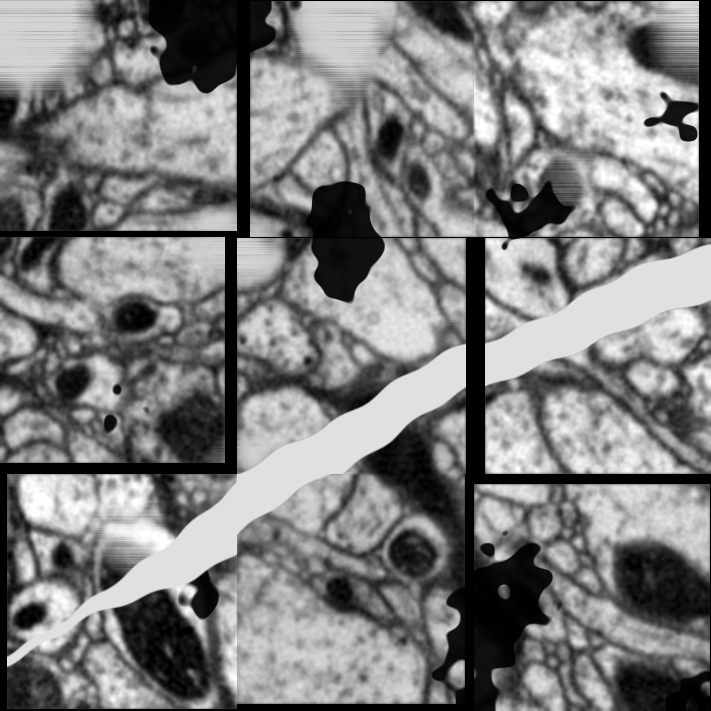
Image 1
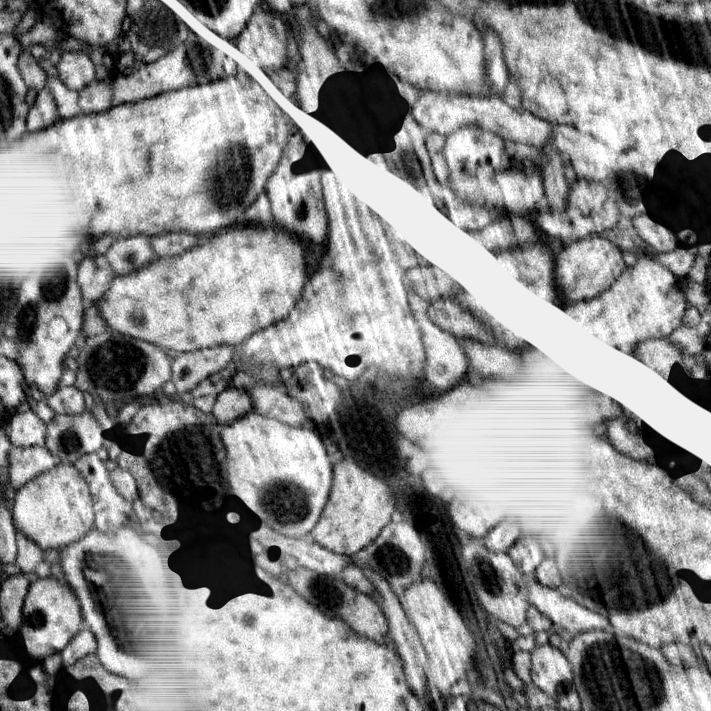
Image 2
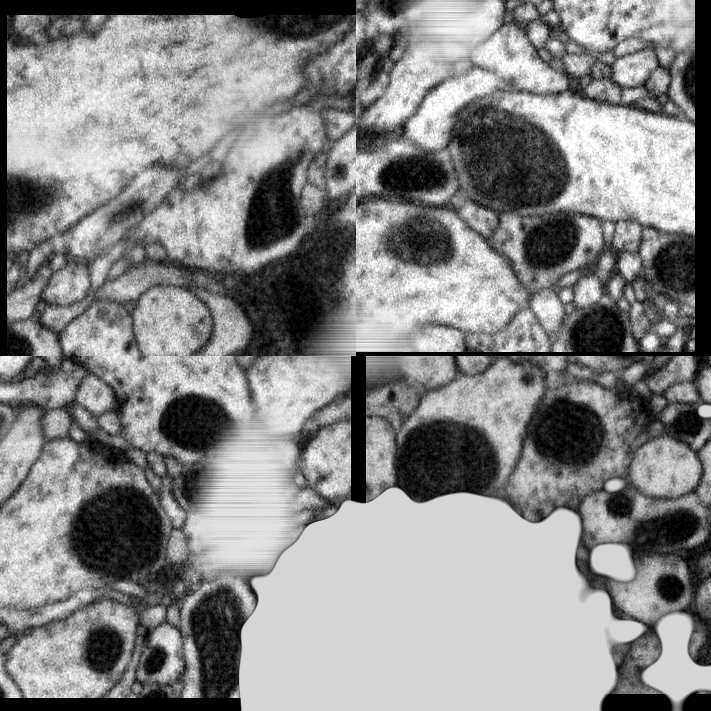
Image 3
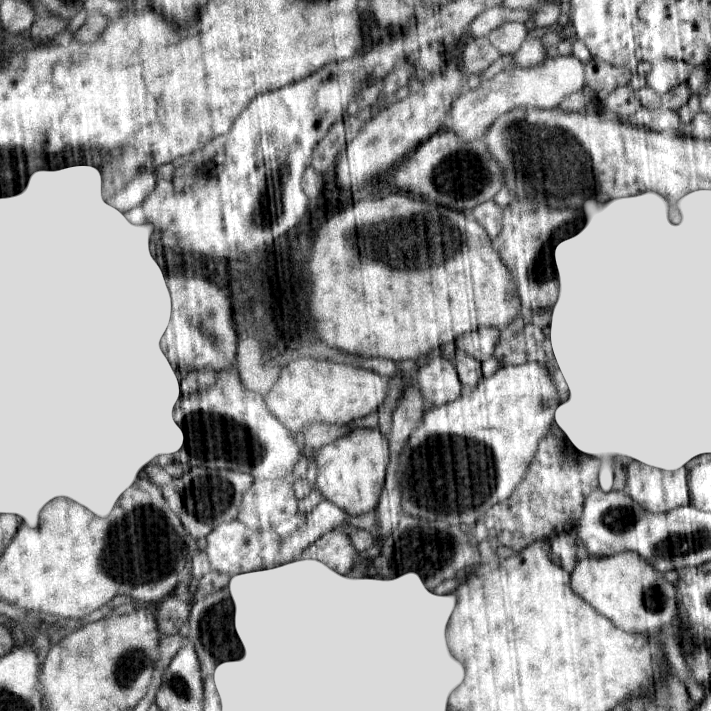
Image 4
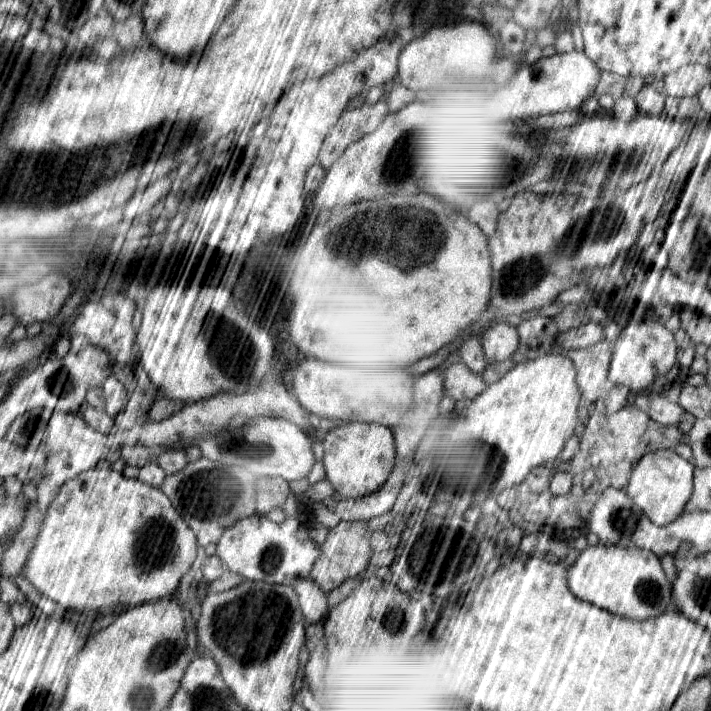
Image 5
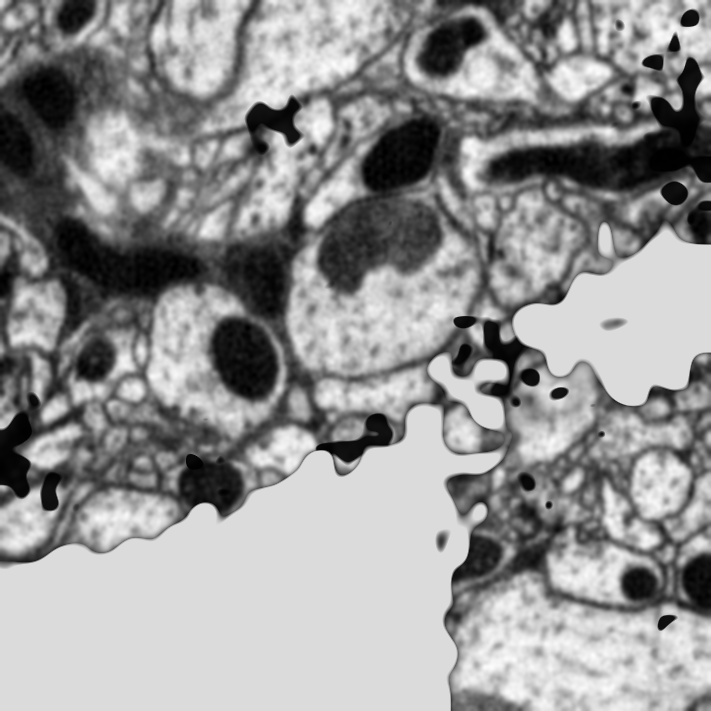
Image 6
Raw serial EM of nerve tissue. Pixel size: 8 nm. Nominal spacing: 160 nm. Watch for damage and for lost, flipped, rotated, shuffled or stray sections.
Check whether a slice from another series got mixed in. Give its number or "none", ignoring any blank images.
none

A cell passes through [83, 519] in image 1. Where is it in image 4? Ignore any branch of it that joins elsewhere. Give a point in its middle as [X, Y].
[659, 483]

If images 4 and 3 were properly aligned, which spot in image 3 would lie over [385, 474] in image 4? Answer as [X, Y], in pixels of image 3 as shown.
[395, 457]

